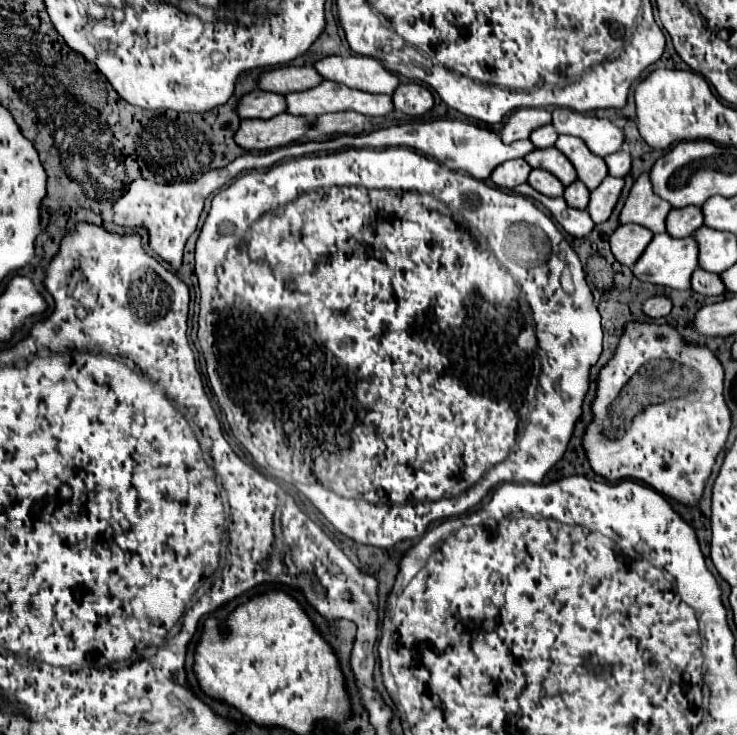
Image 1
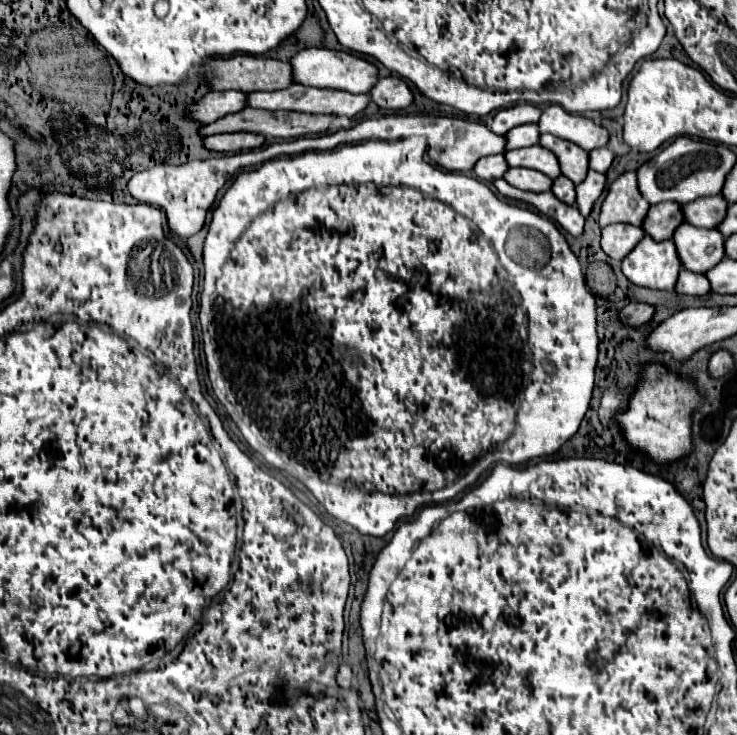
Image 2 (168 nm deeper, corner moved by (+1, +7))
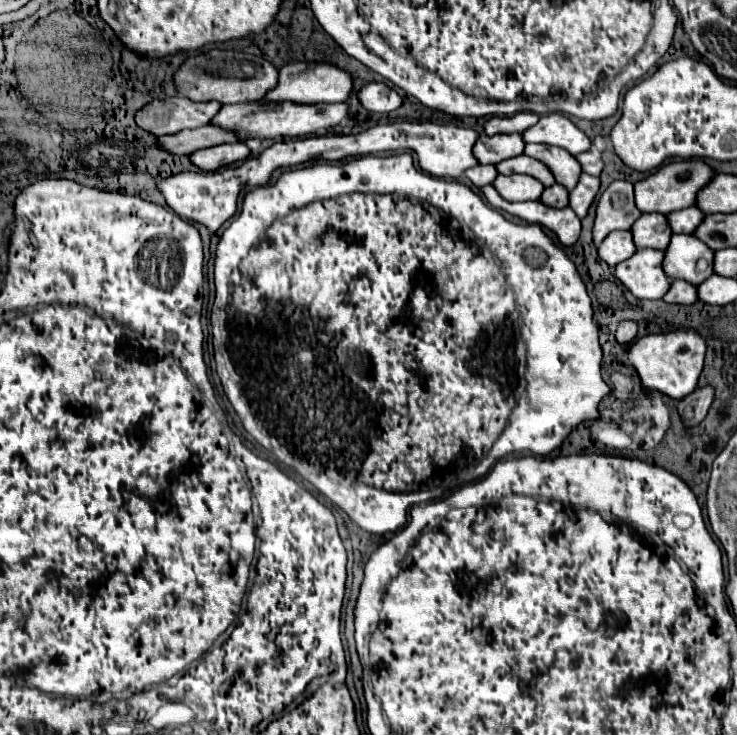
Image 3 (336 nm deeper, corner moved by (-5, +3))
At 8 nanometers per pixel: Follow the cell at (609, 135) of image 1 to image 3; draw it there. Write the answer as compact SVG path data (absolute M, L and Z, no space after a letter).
M560 112L540 116L538 124L528 128L522 136L524 136L524 142L560 146L560 148L566 148L574 156L590 150L592 146L592 140Z

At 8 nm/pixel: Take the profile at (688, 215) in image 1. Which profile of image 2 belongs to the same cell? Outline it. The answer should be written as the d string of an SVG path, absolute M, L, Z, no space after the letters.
M664 202L664 204L650 206L650 210L642 222L642 230L656 242L662 242L662 240L672 238L676 226L680 226L682 222L684 220L680 214L680 204Z

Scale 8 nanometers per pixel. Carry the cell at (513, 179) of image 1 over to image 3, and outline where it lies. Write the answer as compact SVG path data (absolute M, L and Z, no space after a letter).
M480 164L480 166L474 166L474 168L470 168L470 170L466 170L466 176L472 180L472 184L474 186L478 186L478 188L482 188L482 186L486 186L486 184L492 184L494 182L494 178L498 176L498 170L496 170L496 166L494 164Z

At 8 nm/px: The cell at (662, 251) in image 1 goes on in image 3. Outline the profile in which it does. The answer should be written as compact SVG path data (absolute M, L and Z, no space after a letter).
M642 248L636 254L616 266L616 278L636 296L658 300L664 298L666 290L670 290L670 278L662 270L664 250Z

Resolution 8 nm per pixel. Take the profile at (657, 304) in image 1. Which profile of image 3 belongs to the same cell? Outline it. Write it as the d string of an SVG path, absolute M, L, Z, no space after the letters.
M622 320L616 328L616 340L620 344L632 342L636 338L636 334L638 334L638 324L634 320Z

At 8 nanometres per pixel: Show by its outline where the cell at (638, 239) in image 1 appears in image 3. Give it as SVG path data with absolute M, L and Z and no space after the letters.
M622 230L610 232L610 234L604 238L604 242L598 246L600 258L602 258L606 264L610 264L610 266L616 266L618 262L628 260L634 252L636 252L636 248L634 248L632 234L630 234L630 232L622 232Z

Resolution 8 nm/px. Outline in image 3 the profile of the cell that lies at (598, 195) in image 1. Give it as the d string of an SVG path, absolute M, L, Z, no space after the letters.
M582 174L578 186L570 192L570 208L578 214L578 218L584 218L588 214L588 208L592 206L596 194L600 190L600 178Z

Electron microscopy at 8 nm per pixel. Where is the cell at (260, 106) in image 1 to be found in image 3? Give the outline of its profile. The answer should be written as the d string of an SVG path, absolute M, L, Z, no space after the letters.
M186 96L154 100L136 114L136 124L152 134L176 134L184 128L200 128L210 124L222 108L220 102L194 102Z

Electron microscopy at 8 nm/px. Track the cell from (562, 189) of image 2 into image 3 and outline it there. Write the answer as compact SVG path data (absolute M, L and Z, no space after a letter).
M554 184L554 186L550 186L550 188L546 188L544 190L544 194L542 194L542 202L546 204L546 206L552 206L552 208L566 208L568 206L568 190L564 188L564 186L558 186L558 184Z

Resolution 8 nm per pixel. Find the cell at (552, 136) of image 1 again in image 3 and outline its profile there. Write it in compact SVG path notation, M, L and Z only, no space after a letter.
M482 134L474 144L474 156L480 164L498 164L502 160L520 156L526 142L522 142L522 134Z

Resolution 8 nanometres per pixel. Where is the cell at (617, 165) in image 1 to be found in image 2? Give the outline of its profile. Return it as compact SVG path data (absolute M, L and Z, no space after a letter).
M606 146L588 152L588 168L596 170L596 172L602 172L602 174L610 168L612 160L614 160L614 154Z

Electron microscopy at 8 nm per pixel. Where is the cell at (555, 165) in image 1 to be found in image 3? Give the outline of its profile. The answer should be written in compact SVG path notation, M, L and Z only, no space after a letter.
M526 154L508 158L506 162L500 162L496 168L500 174L528 174L528 176L534 176L536 180L540 180L544 186L554 184L554 176L550 174L550 170L546 170L546 166L542 166L542 162L538 162Z

